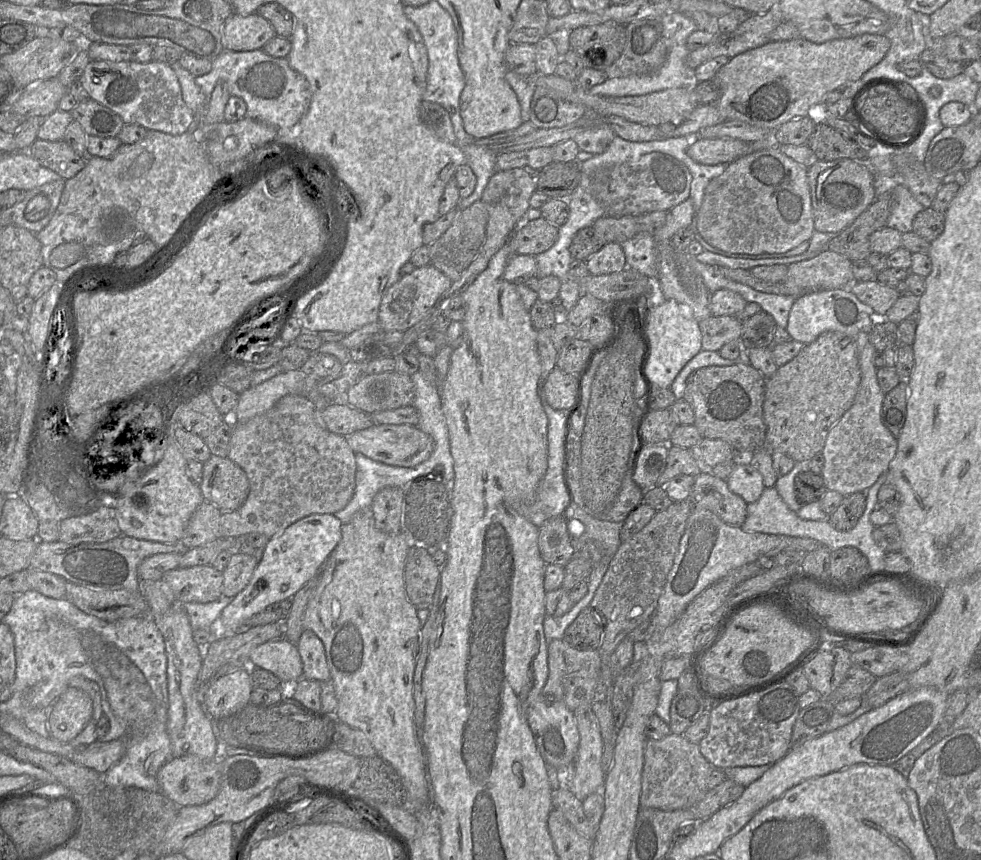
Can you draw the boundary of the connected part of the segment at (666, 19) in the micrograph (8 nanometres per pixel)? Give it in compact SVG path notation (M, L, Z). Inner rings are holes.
M679 11L667 12L660 17L660 21L667 47L667 55L663 64L649 75L608 78L603 83L592 87L589 90L590 93L610 97L640 96L670 88L691 87L694 84L695 70L686 63L686 58L690 52L687 49L686 41L692 32L698 30L697 24L691 17Z

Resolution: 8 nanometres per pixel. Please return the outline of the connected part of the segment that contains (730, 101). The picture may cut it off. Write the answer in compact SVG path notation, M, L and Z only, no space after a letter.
M869 33L823 43L811 42L802 37L787 41L769 41L763 46L730 58L729 62L720 68L711 79L720 88L720 97L715 105L726 120L738 120L774 131L792 119L807 116L810 107L823 104L827 93L847 82L860 79L885 57L890 45L886 35Z

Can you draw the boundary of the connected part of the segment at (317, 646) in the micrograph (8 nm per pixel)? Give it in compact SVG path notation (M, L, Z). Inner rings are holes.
M303 630L296 647L303 662L303 678L319 682L331 679L324 644L312 630Z

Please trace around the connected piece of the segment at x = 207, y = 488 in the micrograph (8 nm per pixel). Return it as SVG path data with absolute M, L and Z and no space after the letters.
M211 455L203 463L202 481L199 488L205 501L214 504L222 512L232 512L240 508L247 500L250 483L245 471L235 462L228 457Z

